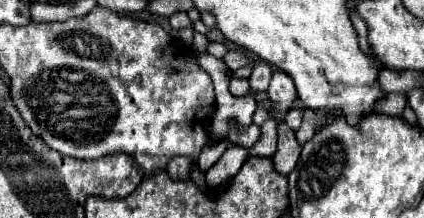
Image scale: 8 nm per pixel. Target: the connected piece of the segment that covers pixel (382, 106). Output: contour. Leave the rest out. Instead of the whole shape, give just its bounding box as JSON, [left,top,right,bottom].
[375,93,406,117]

